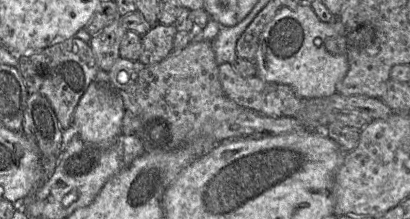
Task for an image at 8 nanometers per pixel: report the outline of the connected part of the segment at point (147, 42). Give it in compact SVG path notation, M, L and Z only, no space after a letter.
M157 23L142 36L142 51L138 59L149 66L165 59L173 51L173 41L177 33L174 25Z

